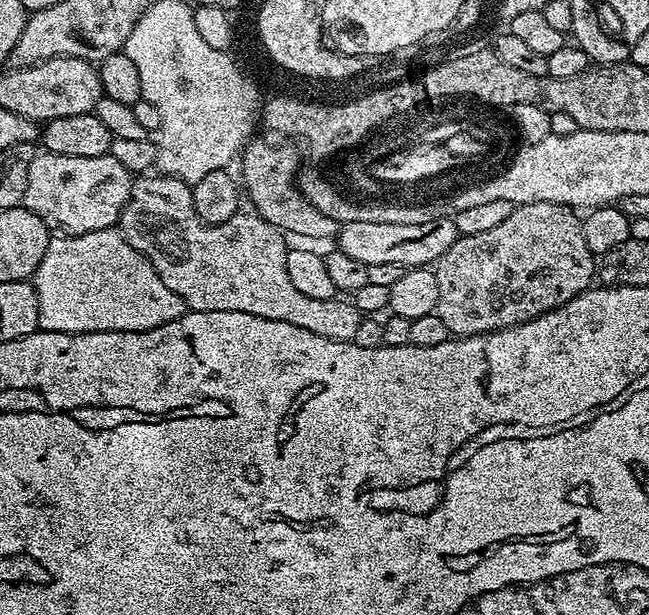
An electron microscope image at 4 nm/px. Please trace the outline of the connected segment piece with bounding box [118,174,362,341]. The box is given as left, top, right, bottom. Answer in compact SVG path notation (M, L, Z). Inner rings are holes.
M144 174L132 185L132 197L122 210L118 221L118 231L124 240L138 254L142 254L158 270L158 278L182 298L185 305L193 312L241 312L254 314L258 318L270 318L278 322L290 322L290 326L302 326L310 334L318 334L331 340L355 341L362 314L356 305L344 298L334 300L315 300L306 298L291 284L286 275L286 254L289 245L284 244L285 233L275 228L270 222L241 210L221 224L207 224L194 210L192 189L185 180L163 174Z

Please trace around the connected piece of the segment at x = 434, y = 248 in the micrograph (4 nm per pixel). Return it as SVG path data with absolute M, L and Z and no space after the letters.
M499 200L498 202L482 202L481 204L469 203L469 208L464 208L460 213L457 211L456 224L452 218L441 218L431 220L422 225L394 225L385 222L350 222L343 225L338 232L339 251L350 254L350 258L358 258L358 262L366 262L369 264L377 264L378 262L398 262L406 270L410 268L418 268L421 266L435 265L442 254L446 254L446 250L450 250L450 246L456 241L457 235L469 236L470 234L483 234L485 230L491 230L494 226L499 226L502 221L507 218L514 207L510 200Z

